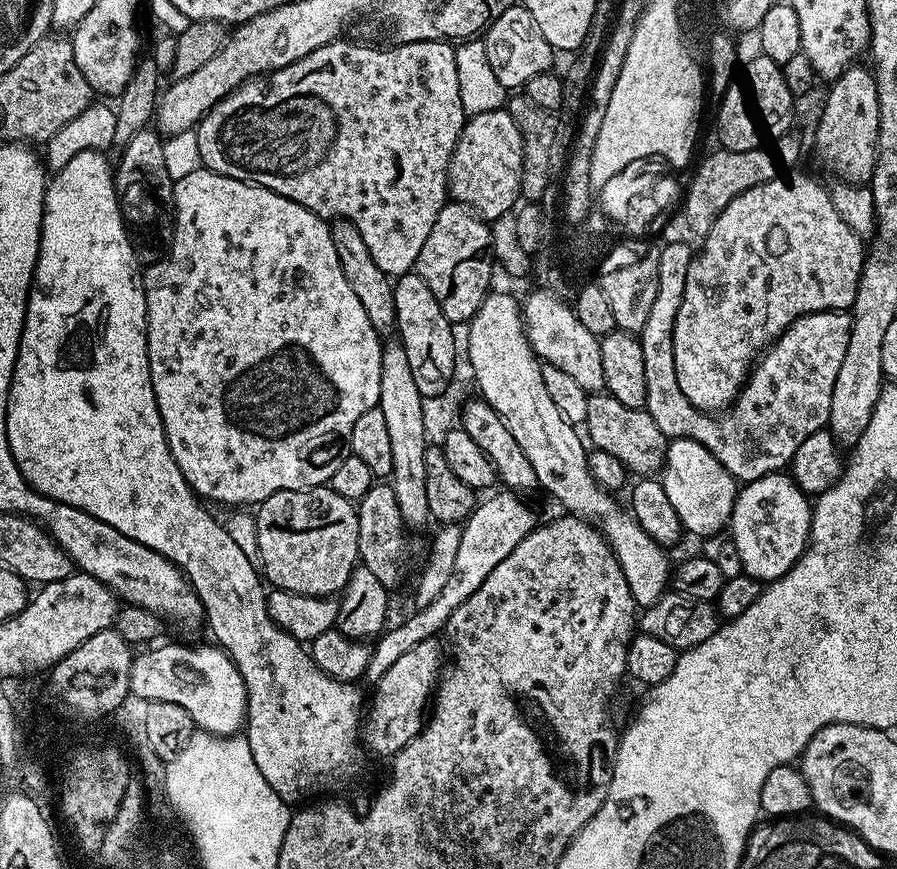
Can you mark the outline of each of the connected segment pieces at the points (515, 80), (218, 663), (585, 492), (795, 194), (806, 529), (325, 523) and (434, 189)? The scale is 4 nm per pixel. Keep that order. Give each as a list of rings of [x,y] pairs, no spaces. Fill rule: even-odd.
[[[517,2],[510,10],[506,10],[506,14],[502,14],[502,18],[495,20],[488,27],[488,31],[483,33],[482,39],[490,67],[505,90],[523,89],[524,84],[530,82],[530,78],[553,67],[554,49],[550,46],[550,42],[546,42],[542,30],[538,30],[538,22],[530,18],[530,10],[526,10],[523,3]]]
[[[164,644],[161,648],[144,650],[132,661],[128,691],[140,702],[174,702],[174,706],[182,706],[192,716],[197,729],[213,736],[235,736],[245,727],[248,715],[246,686],[223,648],[208,644],[201,648]]]
[[[497,290],[489,291],[488,296],[482,302],[482,306],[472,315],[472,319],[466,328],[466,331],[468,331],[468,360],[472,363],[472,372],[476,375],[477,386],[480,387],[479,395],[504,419],[506,426],[510,430],[510,434],[514,434],[514,438],[518,442],[518,446],[522,446],[522,451],[525,452],[526,458],[530,458],[530,466],[534,466],[537,485],[539,485],[541,489],[544,487],[545,490],[564,507],[561,509],[563,509],[565,513],[573,516],[581,516],[583,520],[599,528],[601,534],[608,539],[609,546],[611,546],[614,550],[614,554],[618,558],[618,566],[622,566],[622,574],[626,574],[626,582],[630,586],[630,594],[636,599],[637,605],[639,605],[641,609],[649,608],[654,602],[658,602],[658,598],[664,595],[670,584],[670,564],[668,568],[668,556],[664,553],[667,552],[665,545],[654,542],[654,538],[650,538],[650,534],[646,534],[646,530],[642,530],[642,526],[638,526],[638,522],[632,519],[631,515],[629,515],[625,509],[624,512],[620,509],[619,502],[615,500],[617,497],[613,495],[611,491],[603,488],[599,482],[593,478],[591,470],[588,469],[588,452],[586,451],[585,441],[582,439],[582,436],[582,441],[580,441],[580,436],[576,433],[579,432],[577,425],[566,422],[566,418],[562,418],[562,414],[558,414],[558,406],[554,406],[554,401],[550,399],[550,394],[546,390],[546,382],[542,382],[542,370],[540,369],[541,361],[538,359],[536,351],[530,346],[528,335],[524,332],[524,318],[521,305],[510,293],[496,291]]]
[[[796,170],[785,171],[770,182],[762,182],[758,186],[738,194],[738,198],[734,198],[734,202],[730,202],[730,206],[726,206],[726,210],[722,210],[722,214],[718,216],[714,226],[710,226],[707,236],[703,237],[702,240],[704,249],[701,252],[699,249],[693,255],[690,266],[686,270],[686,282],[684,288],[678,294],[680,305],[677,308],[675,305],[674,315],[670,320],[670,347],[672,349],[672,361],[674,362],[674,374],[678,378],[678,390],[682,390],[682,394],[686,394],[688,401],[699,412],[719,414],[725,411],[740,393],[740,389],[743,388],[744,381],[748,379],[748,373],[752,371],[758,353],[767,349],[772,341],[785,332],[799,316],[814,314],[815,312],[848,310],[851,309],[856,297],[858,282],[866,259],[865,241],[842,220],[838,211],[834,210],[831,194],[824,184],[823,186],[820,185],[808,172],[792,171]]]
[[[787,471],[771,472],[757,480],[747,481],[736,493],[730,521],[730,542],[738,546],[738,558],[742,558],[744,567],[743,575],[752,576],[761,582],[771,582],[794,567],[808,547],[808,536],[812,533],[812,510],[809,497],[804,495]]]
[[[331,486],[282,490],[266,498],[254,512],[260,551],[258,564],[263,579],[269,585],[272,583],[273,589],[281,588],[303,596],[336,596],[343,592],[360,559],[356,510],[357,505],[353,501],[342,498],[342,494],[338,494]]]
[[[344,38],[334,40],[331,44],[306,54],[306,58],[285,68],[279,68],[265,80],[257,78],[241,84],[225,100],[219,100],[195,127],[201,165],[223,176],[229,176],[247,184],[256,184],[260,188],[282,194],[306,206],[306,210],[310,210],[315,216],[348,220],[354,226],[358,226],[358,234],[362,234],[362,239],[366,241],[370,254],[374,254],[374,262],[378,262],[378,266],[389,278],[395,278],[415,269],[418,254],[422,254],[422,246],[430,235],[430,226],[434,226],[434,221],[438,219],[438,214],[444,209],[449,199],[448,167],[466,119],[462,98],[458,94],[456,48],[443,40],[423,40],[395,46],[347,44],[346,40]]]

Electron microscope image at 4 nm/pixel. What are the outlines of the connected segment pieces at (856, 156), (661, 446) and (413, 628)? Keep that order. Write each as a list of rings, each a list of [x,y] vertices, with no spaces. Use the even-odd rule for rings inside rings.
[[[849,66],[836,80],[831,81],[820,121],[816,124],[816,152],[824,164],[841,181],[863,185],[871,181],[876,165],[876,143],[880,119],[878,118],[878,90],[875,75],[867,67]]]
[[[592,394],[588,398],[583,427],[588,428],[587,439],[591,447],[618,458],[629,473],[656,474],[663,469],[664,455],[668,452],[670,440],[662,434],[662,430],[658,430],[654,418],[650,418],[644,408],[622,406],[618,398],[607,394]]]
[[[511,490],[499,491],[485,501],[483,499],[463,523],[458,551],[454,556],[453,571],[437,598],[434,598],[430,605],[413,611],[413,616],[406,617],[397,628],[389,627],[371,645],[368,665],[363,674],[363,679],[369,680],[369,685],[376,685],[382,678],[382,674],[386,674],[386,670],[390,670],[390,666],[394,666],[394,662],[402,658],[402,654],[410,654],[410,650],[414,650],[419,642],[439,635],[447,627],[450,614],[462,602],[466,602],[475,590],[480,589],[482,582],[494,567],[498,566],[498,563],[502,562],[515,546],[518,546],[526,534],[532,532],[536,521],[529,506],[522,501],[525,499]]]

